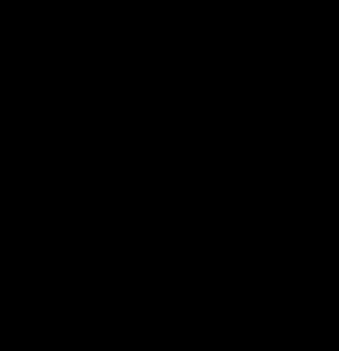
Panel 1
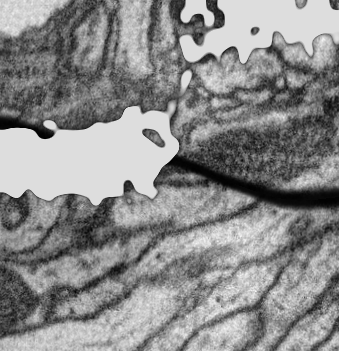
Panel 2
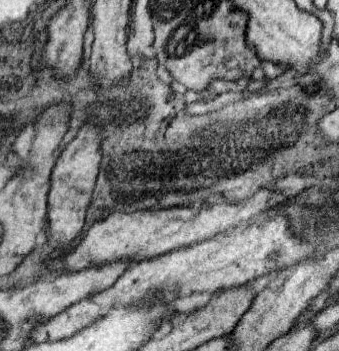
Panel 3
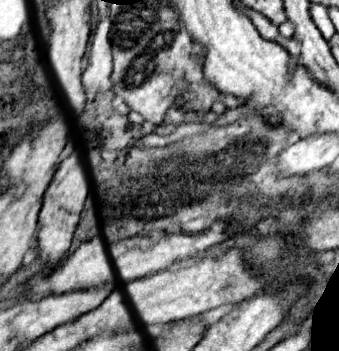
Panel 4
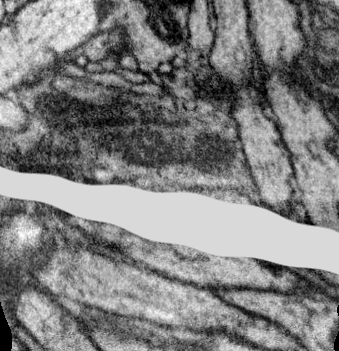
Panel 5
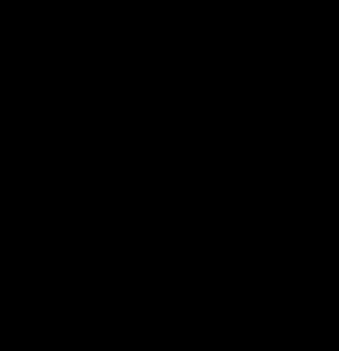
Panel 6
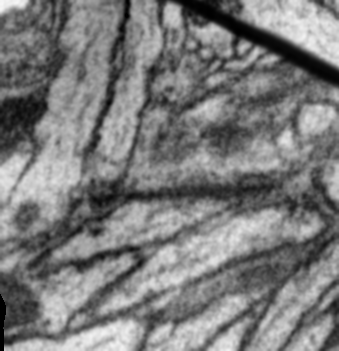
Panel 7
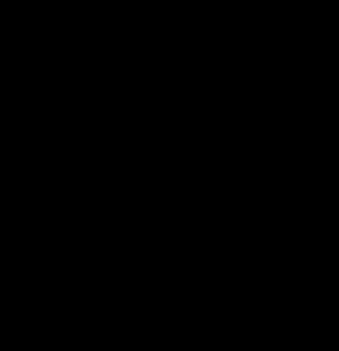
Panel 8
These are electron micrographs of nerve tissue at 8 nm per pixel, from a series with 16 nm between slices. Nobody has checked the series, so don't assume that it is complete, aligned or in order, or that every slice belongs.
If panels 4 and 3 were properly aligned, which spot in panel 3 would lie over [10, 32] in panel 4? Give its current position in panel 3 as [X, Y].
[18, 13]

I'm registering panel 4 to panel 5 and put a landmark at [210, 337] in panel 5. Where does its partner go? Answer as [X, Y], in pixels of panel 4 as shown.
[113, 341]

